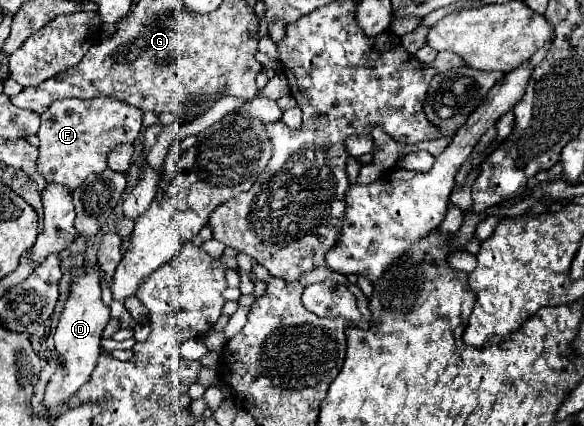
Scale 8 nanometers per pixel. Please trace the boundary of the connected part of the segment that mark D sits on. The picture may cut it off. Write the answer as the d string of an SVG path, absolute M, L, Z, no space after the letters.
M90 266L90 268L92 270L88 270L88 274L84 278L80 278L78 282L72 284L70 296L64 304L64 310L60 314L60 320L58 320L58 326L54 332L54 344L56 344L56 350L62 354L64 364L50 378L50 384L46 388L46 398L44 398L46 408L64 406L68 402L68 398L72 398L72 394L76 394L76 390L80 390L80 386L88 382L88 378L92 376L92 370L100 358L100 352L102 352L102 346L100 346L102 330L104 330L106 322L110 320L110 308L104 306L104 302L100 298L100 280L98 280L96 266Z

